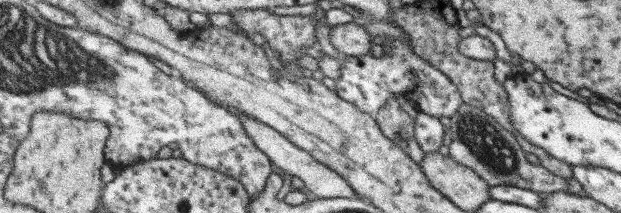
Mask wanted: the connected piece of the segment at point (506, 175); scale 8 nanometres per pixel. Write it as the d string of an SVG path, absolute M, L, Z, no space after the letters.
M465 103L460 111L451 117L451 125L448 130L449 155L460 163L476 171L481 178L489 183L489 186L511 185L521 189L536 190L540 194L548 194L566 191L568 194L583 196L581 184L573 177L563 179L557 177L550 169L542 164L533 165L527 159L527 152L524 150L515 134L504 125L501 125L495 118L486 114L482 109Z

